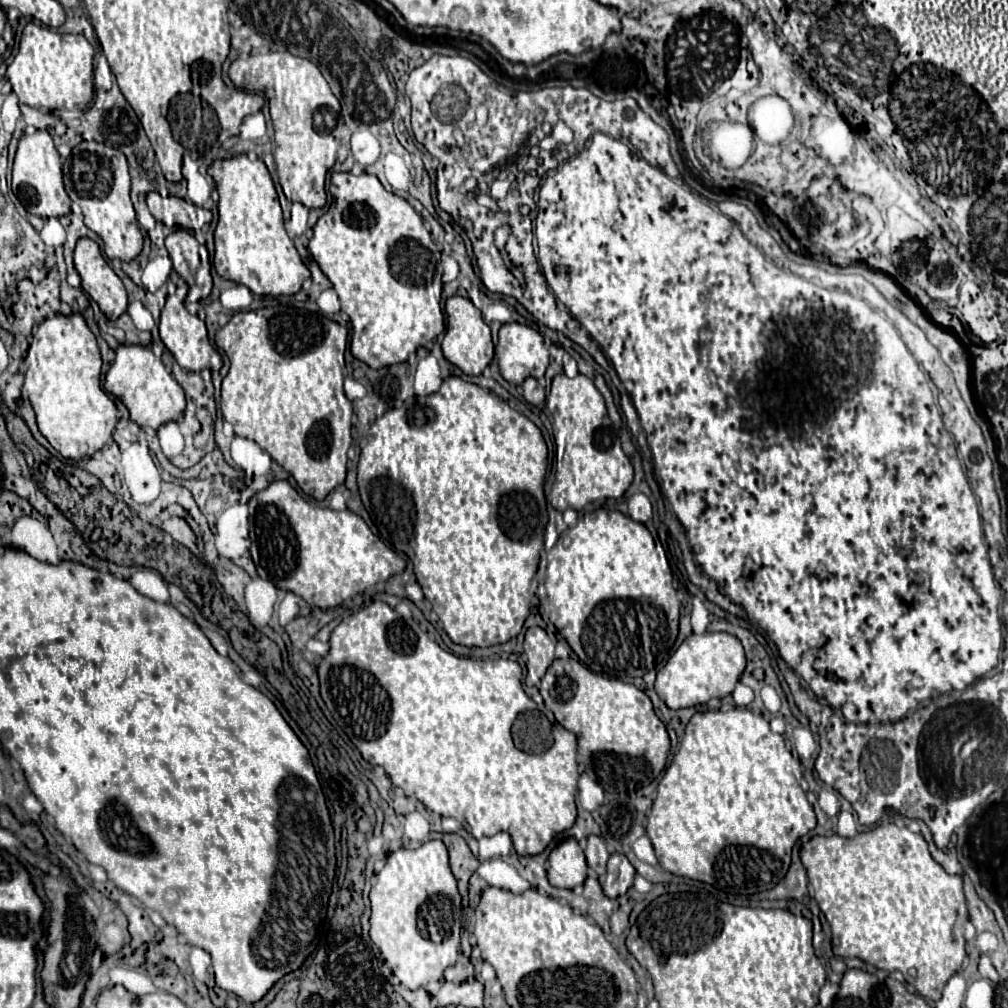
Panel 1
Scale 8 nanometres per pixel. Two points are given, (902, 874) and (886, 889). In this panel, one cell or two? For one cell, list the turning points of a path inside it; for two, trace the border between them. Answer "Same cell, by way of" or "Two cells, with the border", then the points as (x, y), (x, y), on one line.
Same cell, by way of (889, 893)

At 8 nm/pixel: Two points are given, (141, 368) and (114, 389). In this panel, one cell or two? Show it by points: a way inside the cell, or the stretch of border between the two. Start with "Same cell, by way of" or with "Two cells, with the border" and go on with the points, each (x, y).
Same cell, by way of (129, 380)

